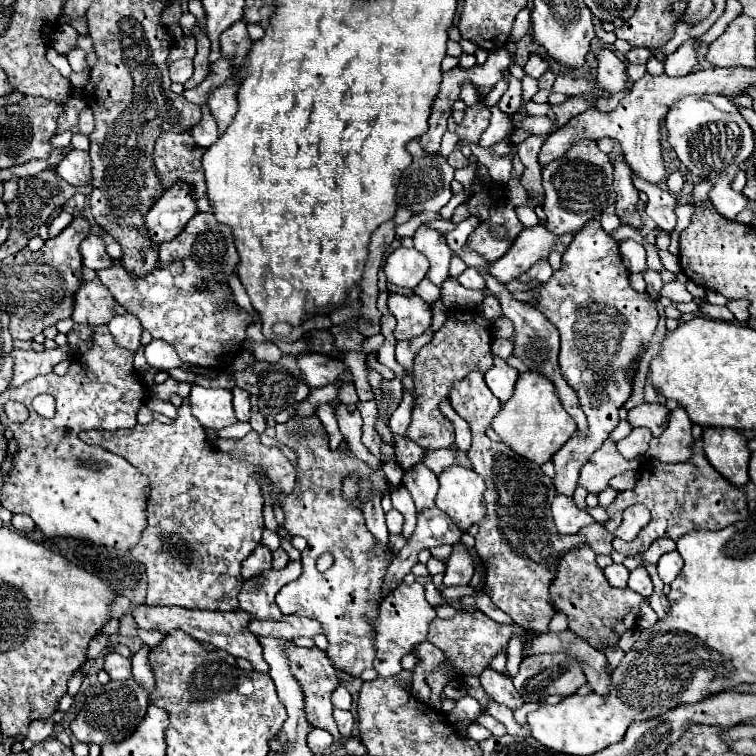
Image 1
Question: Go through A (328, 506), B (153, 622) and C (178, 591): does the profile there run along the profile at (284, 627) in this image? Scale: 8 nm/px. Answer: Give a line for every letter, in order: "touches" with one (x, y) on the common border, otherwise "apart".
A: touches (307, 616)
B: touches (249, 630)
C: apart

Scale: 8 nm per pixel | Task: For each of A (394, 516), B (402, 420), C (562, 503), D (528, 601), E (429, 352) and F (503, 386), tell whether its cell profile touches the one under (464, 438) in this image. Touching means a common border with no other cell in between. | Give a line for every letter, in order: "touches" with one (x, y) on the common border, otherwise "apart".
A: apart
B: apart
C: apart
D: touches (464, 420)
E: touches (448, 419)
F: apart

